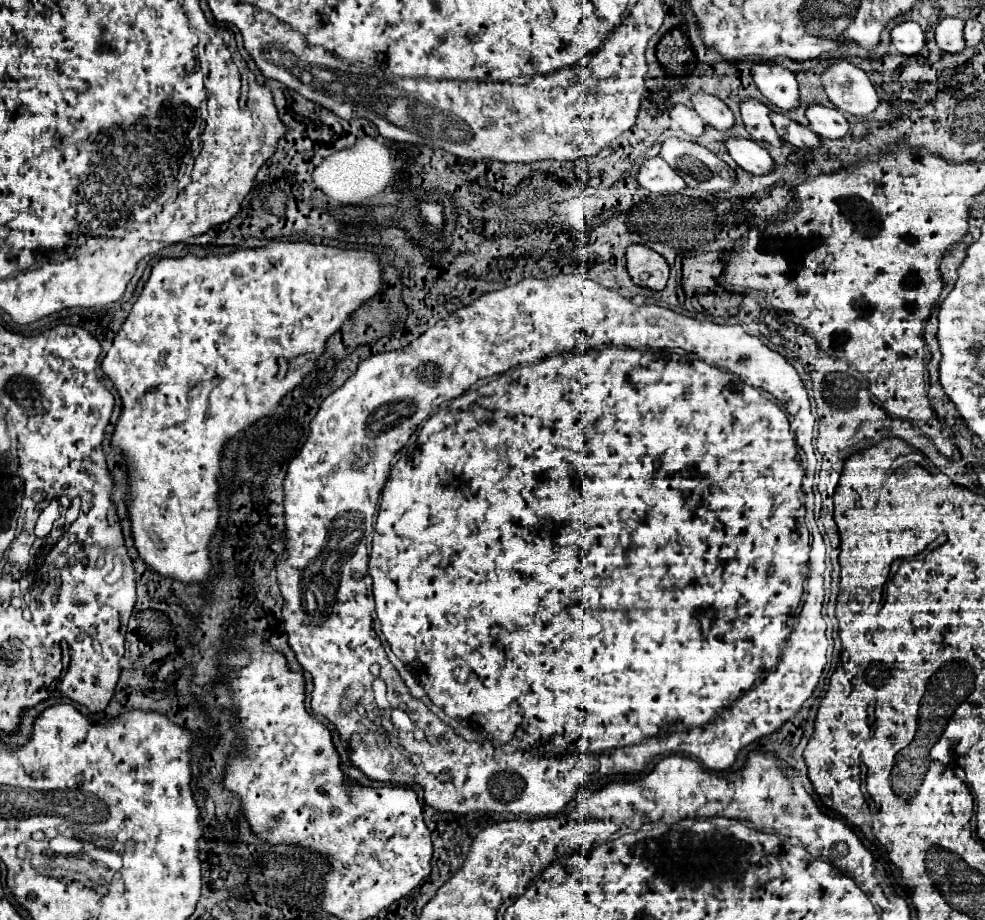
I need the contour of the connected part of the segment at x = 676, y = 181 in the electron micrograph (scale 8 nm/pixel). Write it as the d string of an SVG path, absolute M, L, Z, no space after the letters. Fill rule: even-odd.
M660 156L650 158L640 166L638 182L646 190L650 190L654 194L662 194L662 196L678 194L684 188L688 188L688 184L684 180L680 180L680 176L672 168L668 168L668 162L662 160Z

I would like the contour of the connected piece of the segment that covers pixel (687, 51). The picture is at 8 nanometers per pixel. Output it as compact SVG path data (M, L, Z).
M674 28L658 42L656 56L662 68L666 70L666 74L670 76L680 76L685 71L684 66L691 66L690 63L696 65L696 55L692 52L690 42L688 38L684 38L684 32L680 28Z

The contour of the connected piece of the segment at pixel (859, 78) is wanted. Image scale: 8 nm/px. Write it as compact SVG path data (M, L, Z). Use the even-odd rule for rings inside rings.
M838 62L830 66L824 72L822 82L830 102L846 114L868 116L880 104L876 88L868 80L866 72L850 62Z

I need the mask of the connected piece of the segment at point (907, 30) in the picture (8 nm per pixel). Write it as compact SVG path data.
M902 22L892 28L892 44L900 54L916 56L926 46L926 34L916 22Z

